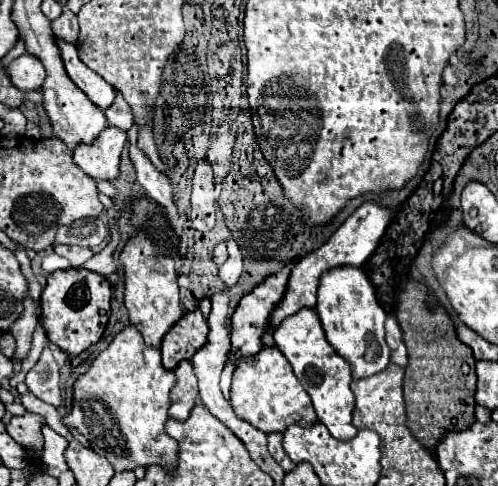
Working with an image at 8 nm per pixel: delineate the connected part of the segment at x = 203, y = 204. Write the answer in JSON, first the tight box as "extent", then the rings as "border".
{"extent":[192,161,214,231],"border":[[[208,161],[196,165],[192,177],[192,225],[198,231],[210,231],[214,227],[214,177]]]}

